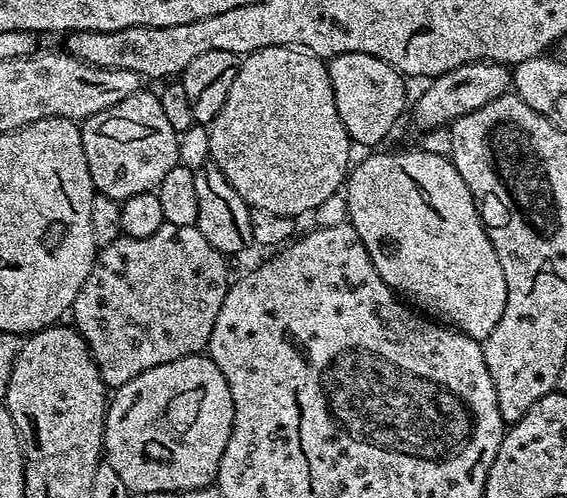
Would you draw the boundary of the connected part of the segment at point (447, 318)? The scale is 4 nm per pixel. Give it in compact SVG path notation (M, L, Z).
M421 149L398 151L395 155L370 155L349 172L344 184L346 207L350 210L349 223L360 233L376 273L407 304L413 305L429 318L479 341L486 339L500 313L504 313L506 286L500 257L492 249L486 227L478 216L464 177L445 155L428 153Z

